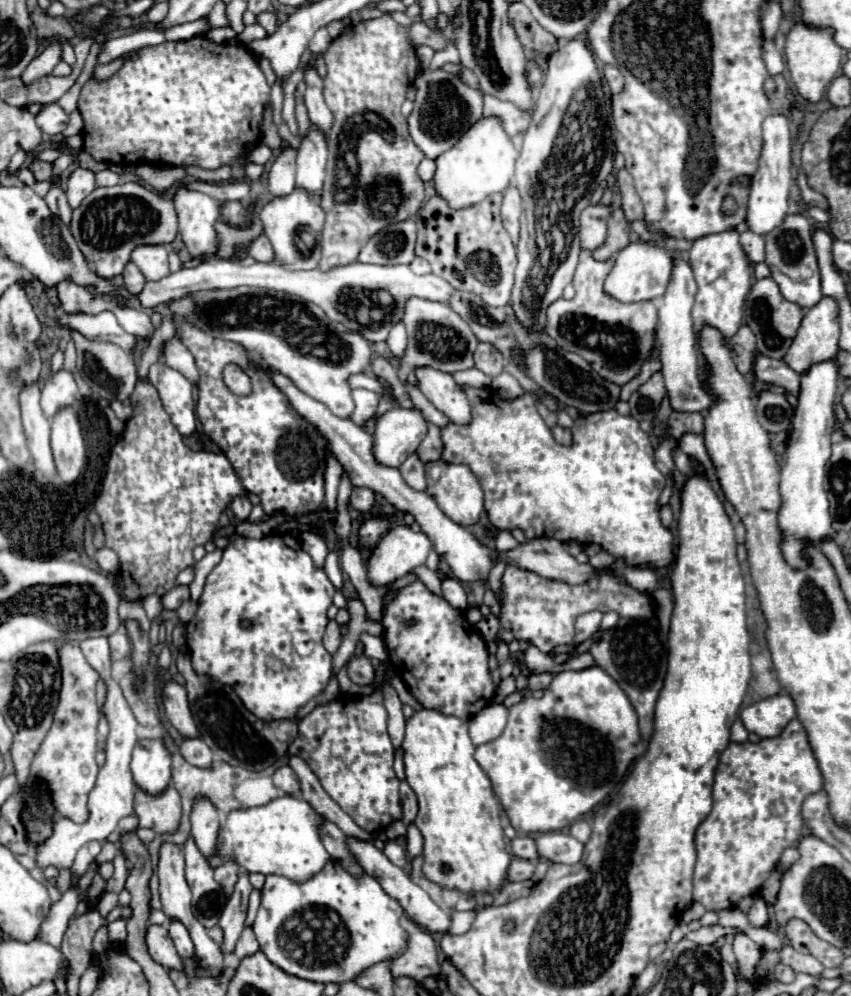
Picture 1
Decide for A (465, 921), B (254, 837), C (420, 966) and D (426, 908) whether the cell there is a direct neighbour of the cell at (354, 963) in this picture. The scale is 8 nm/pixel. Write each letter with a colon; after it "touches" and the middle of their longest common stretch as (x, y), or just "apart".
A: apart
B: touches (304, 881)
C: touches (409, 937)
D: touches (385, 892)

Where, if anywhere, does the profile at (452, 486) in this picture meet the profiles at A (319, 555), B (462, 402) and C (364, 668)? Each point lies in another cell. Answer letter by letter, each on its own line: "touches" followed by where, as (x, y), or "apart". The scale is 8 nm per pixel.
A: apart
B: apart
C: apart

